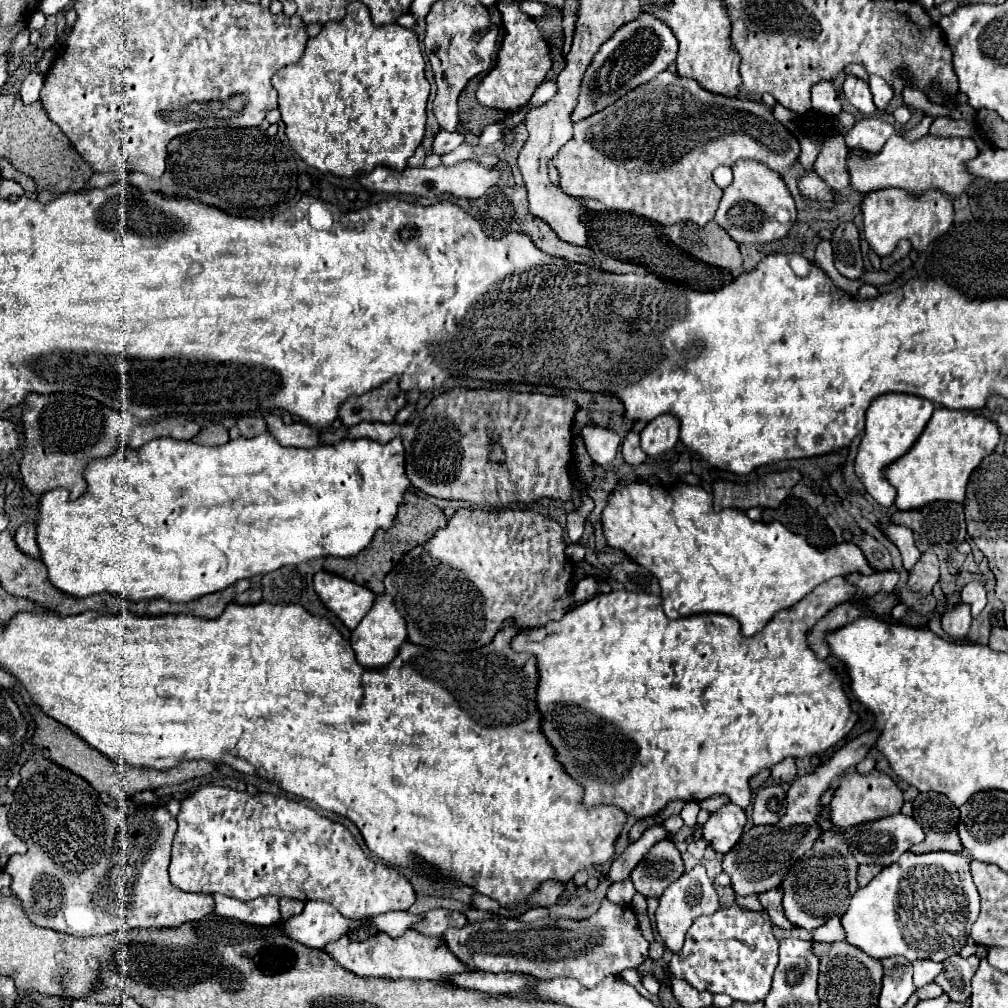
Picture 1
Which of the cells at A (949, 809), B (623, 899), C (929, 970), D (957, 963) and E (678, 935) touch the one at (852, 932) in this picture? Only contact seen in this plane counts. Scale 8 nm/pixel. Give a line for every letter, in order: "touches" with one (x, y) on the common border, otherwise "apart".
A: touches (935, 851)
B: apart
C: touches (927, 958)
D: touches (951, 955)
E: apart

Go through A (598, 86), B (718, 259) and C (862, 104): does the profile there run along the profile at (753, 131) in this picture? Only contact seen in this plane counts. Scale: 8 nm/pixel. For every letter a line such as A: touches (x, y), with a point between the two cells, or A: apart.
A: touches (620, 97)
B: touches (689, 222)
C: apart

